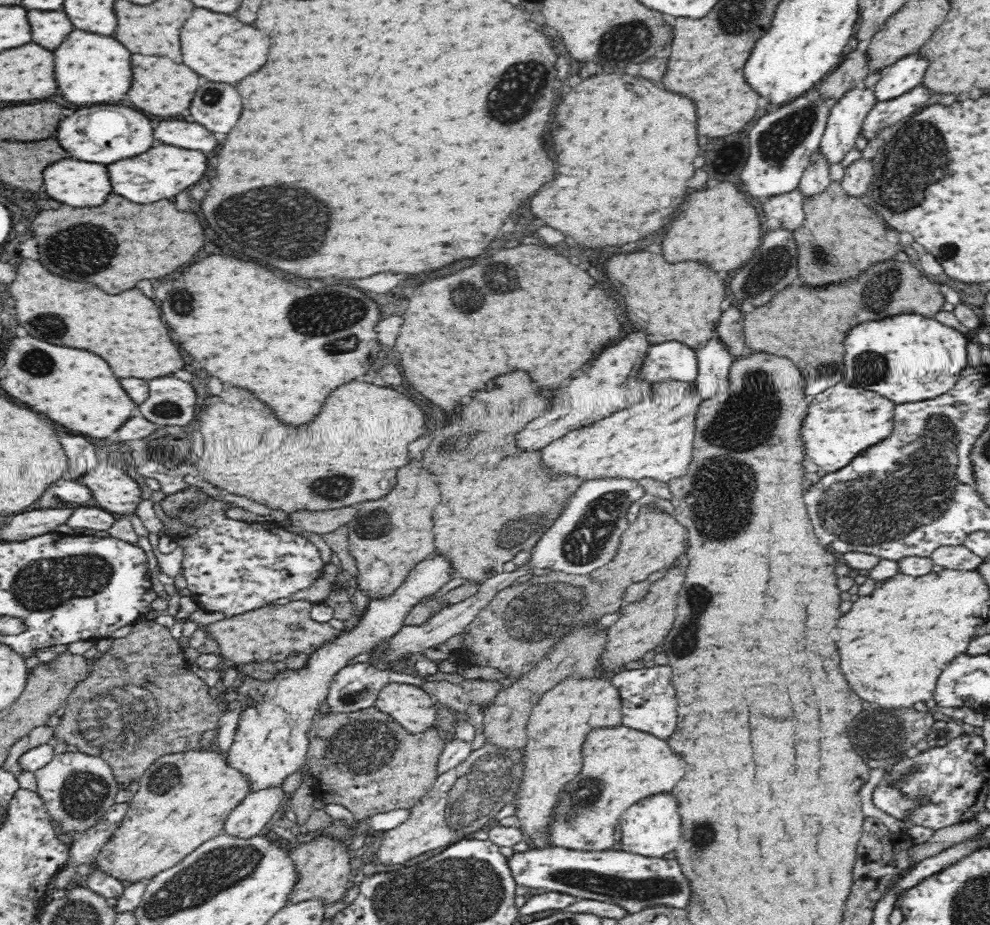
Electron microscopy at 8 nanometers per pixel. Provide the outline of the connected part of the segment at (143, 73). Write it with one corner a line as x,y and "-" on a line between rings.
132,54
132,86
126,94
126,100
152,116
176,116
190,106
190,100
200,84
200,76
186,68
184,64
174,64
170,58
164,56
146,56
146,54

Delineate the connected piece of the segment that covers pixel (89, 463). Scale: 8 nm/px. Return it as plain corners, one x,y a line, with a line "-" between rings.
62,436
62,446
69,460
66,478
80,480
84,474
98,466
98,448
78,436

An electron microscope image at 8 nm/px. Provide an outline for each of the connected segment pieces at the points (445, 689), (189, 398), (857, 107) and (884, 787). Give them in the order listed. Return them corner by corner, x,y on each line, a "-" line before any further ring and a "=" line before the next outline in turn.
464,679
463,683
450,683
446,680
435,680
437,686
429,687
439,702
446,704
468,714
468,723
476,730
474,736
476,740
472,742
472,750
478,750
484,745
484,736
482,736
482,724
484,710
478,710
478,704
491,700
501,690
498,681
486,681
481,679
=
164,376
164,378
154,378
148,382
150,386
150,396
148,400
144,401
144,404
140,406
144,418
159,427
166,426
183,426
185,429
188,426
188,422
194,418
194,400
196,400
196,394
194,394
194,388
186,382
180,382
176,378
170,378
170,376
=
861,85
858,88
854,88
854,90
850,90
850,92
846,92
834,104
833,108
828,112
826,128
822,133
818,150
827,166
840,164
846,158
846,154
854,148
854,142
860,136
862,123
876,103
877,100
874,96
873,89
=
884,778
874,788
872,798
874,807
886,812
888,816
906,823
908,816
926,805
929,800
926,799
926,795
910,797
908,793
904,793
904,789
900,787
900,784
900,779
886,781

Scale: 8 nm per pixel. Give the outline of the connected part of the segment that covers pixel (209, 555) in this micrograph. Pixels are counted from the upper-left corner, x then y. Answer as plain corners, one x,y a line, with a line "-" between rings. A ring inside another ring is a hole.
189,485
175,494
166,495
160,505
168,518
179,523
188,523
189,528
186,531
168,534
164,530
162,537
173,536
177,544
185,548
182,576
186,578
187,588
203,610
222,612
225,618
232,618
265,607
274,607
280,598
308,589
323,575
325,564
321,560
319,548
306,538
286,532
274,521
244,522
231,519
226,516
228,503
212,499
196,486
-
190,504
195,504
195,507
190,509

